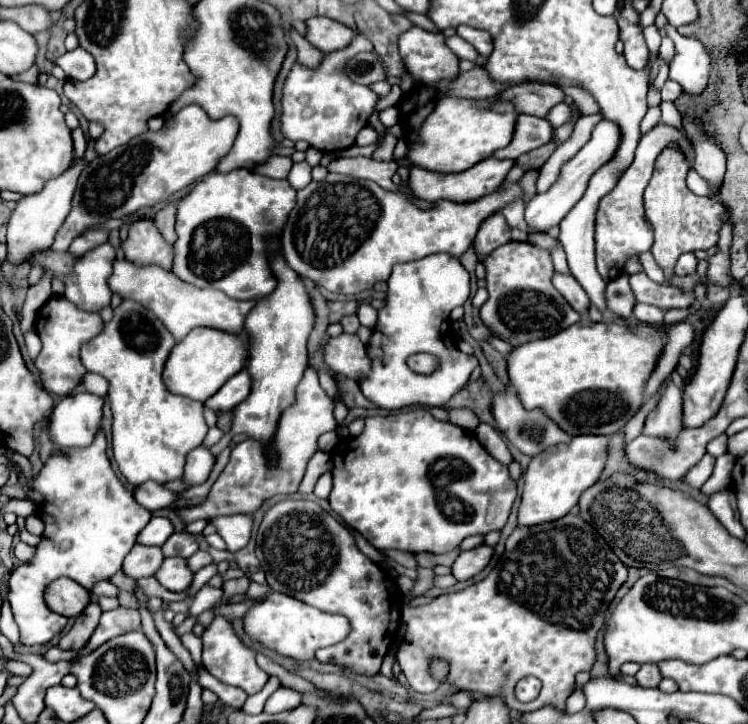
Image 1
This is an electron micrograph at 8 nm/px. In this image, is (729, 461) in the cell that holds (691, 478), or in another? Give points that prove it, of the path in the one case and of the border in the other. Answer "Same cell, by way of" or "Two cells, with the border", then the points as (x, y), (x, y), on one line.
Two cells, with the border (700, 490), (712, 475), (716, 458)

